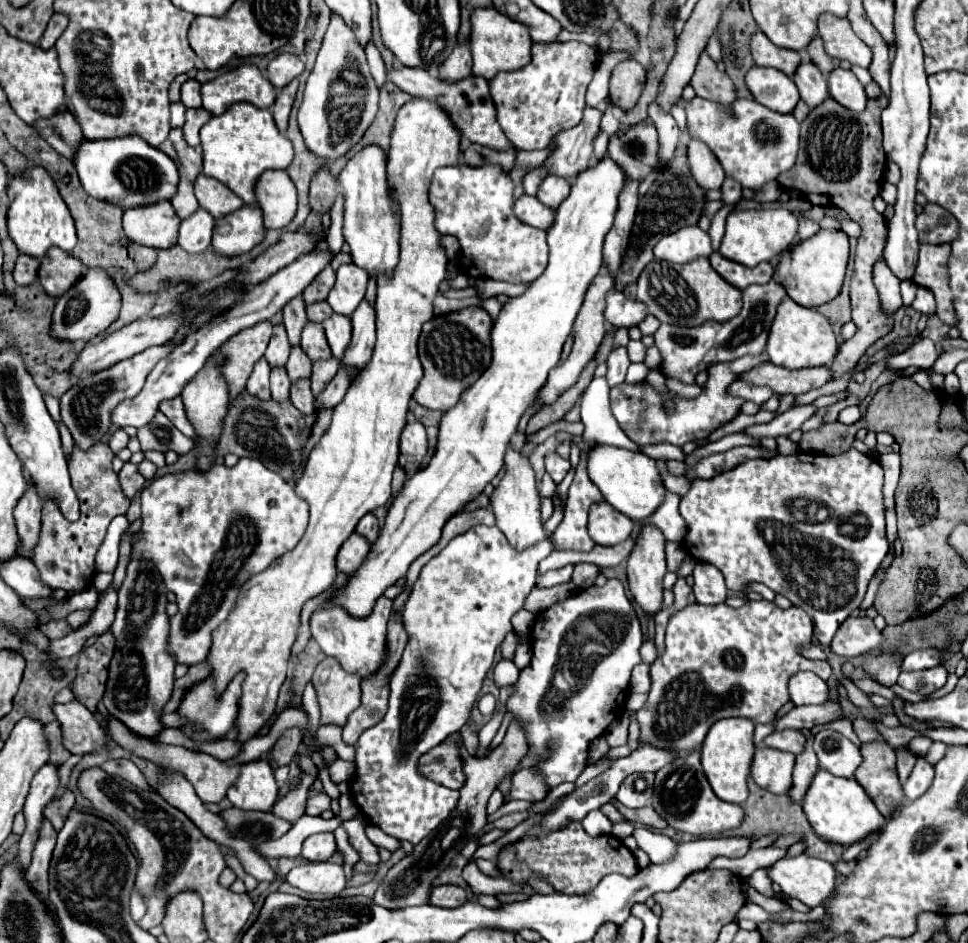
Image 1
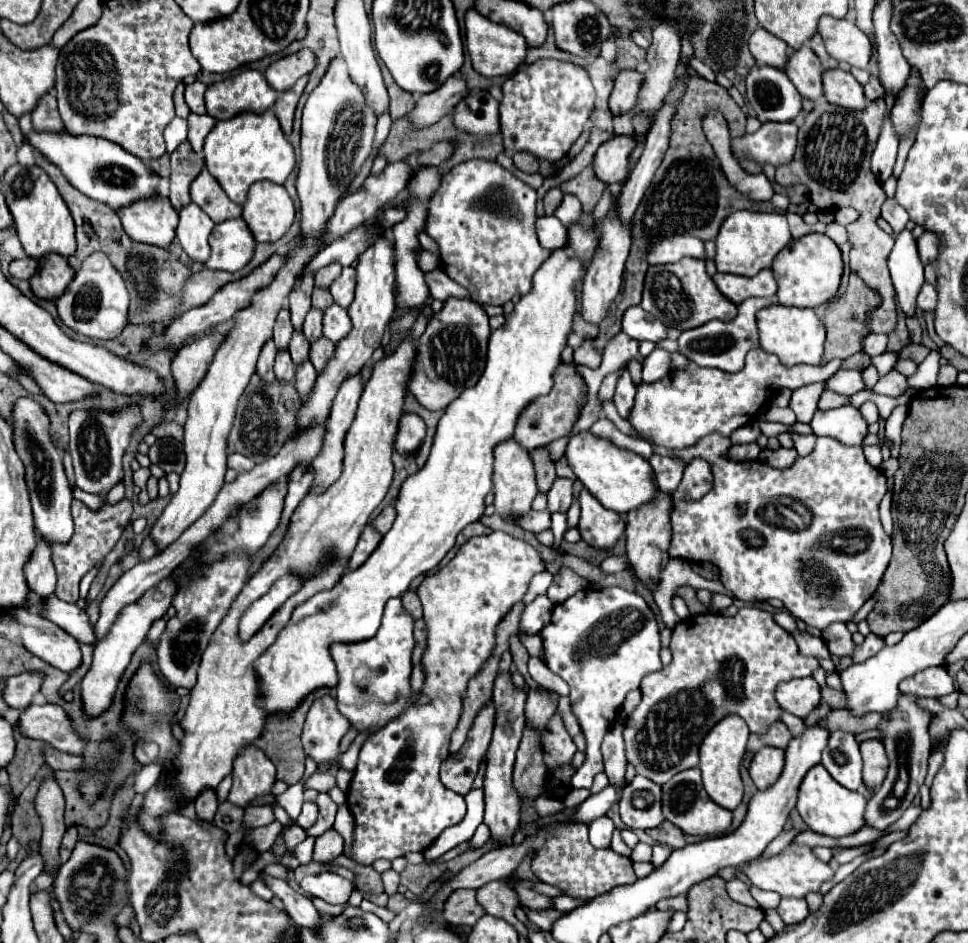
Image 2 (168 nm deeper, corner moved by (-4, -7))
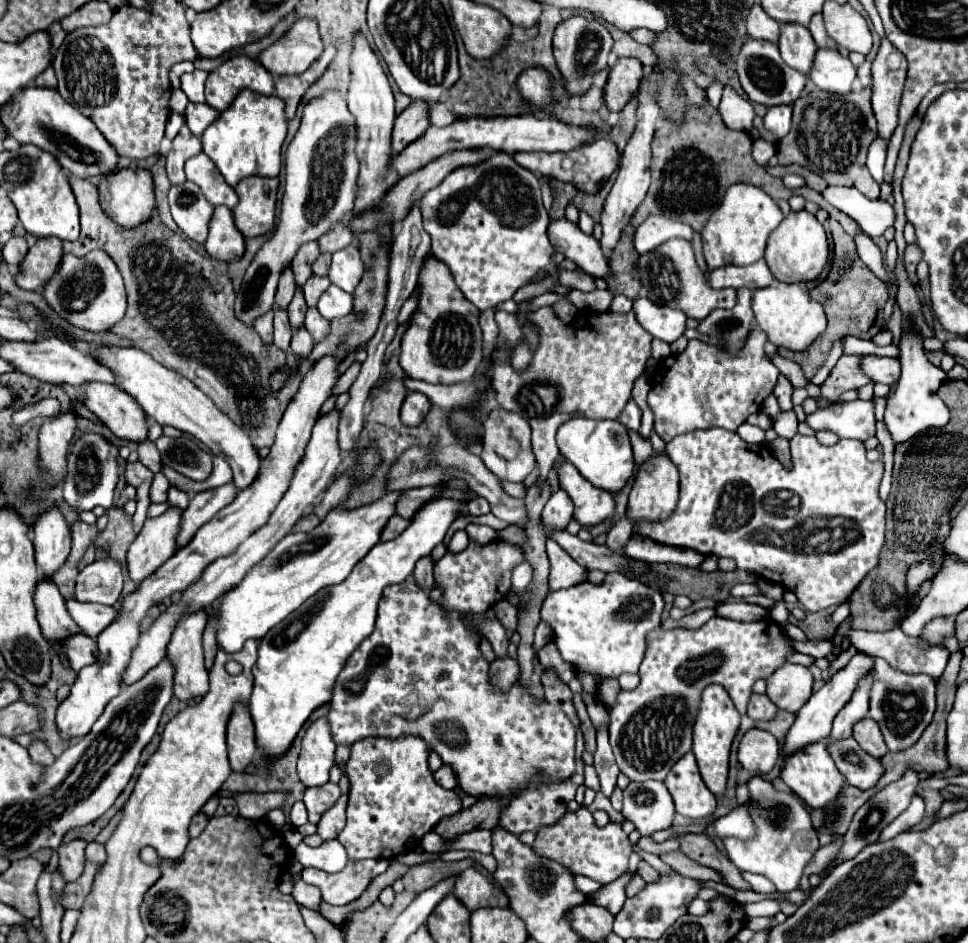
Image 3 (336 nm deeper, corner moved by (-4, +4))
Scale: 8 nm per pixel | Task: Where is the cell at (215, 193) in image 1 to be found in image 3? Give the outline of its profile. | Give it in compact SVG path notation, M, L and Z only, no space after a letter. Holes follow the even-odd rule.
M200 153L186 161L186 179L196 183L202 189L206 201L214 207L226 205L234 209L238 205L236 191L230 185L226 185L220 171L212 163L212 159L206 157L206 153Z

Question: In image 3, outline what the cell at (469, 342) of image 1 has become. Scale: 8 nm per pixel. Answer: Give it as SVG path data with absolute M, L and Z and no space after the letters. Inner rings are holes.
M434 257L426 259L426 267L422 267L422 275L418 277L418 287L420 301L410 319L410 327L402 337L400 367L408 377L432 385L468 383L482 365L480 309L458 291L448 267Z

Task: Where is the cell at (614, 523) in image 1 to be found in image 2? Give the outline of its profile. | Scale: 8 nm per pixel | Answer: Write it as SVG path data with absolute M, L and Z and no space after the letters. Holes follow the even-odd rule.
M586 488L580 490L578 504L580 504L578 532L582 540L594 548L614 546L626 528L626 522L620 518L620 514L604 508Z

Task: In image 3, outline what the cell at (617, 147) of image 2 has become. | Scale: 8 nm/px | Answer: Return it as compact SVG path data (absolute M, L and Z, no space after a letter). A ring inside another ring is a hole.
M598 139L590 145L566 151L566 153L562 153L562 151L558 151L558 153L514 153L512 157L532 173L542 173L542 175L554 177L558 181L574 183L582 191L598 191L598 187L620 165L620 151L612 139Z

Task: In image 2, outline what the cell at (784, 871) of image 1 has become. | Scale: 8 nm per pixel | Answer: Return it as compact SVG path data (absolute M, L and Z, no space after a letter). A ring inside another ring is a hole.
M798 844L786 846L776 856L756 858L748 864L742 864L740 870L750 878L750 882L754 886L758 886L762 890L778 892L780 896L794 896L794 898L804 898L808 892L818 892L820 884L834 876L834 870L830 868L830 864L816 858L808 846L798 846Z

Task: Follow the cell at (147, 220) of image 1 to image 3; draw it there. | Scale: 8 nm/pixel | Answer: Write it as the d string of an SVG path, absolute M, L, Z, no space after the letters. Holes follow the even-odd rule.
M120 169L118 173L112 173L100 181L98 193L100 193L100 205L106 211L106 215L110 215L110 219L114 219L118 225L126 229L138 227L140 223L150 219L152 213L158 209L154 179L148 169Z

